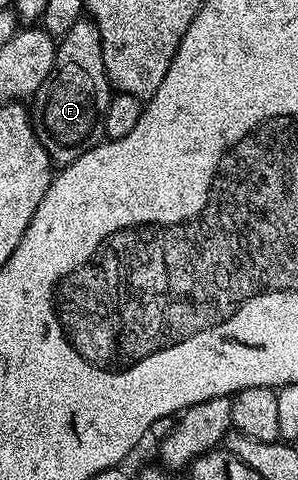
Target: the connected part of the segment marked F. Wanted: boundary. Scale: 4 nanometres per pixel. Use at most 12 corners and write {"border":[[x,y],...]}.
{"border":[[94,21],[55,46],[29,101],[56,166],[104,140],[113,86]]}

